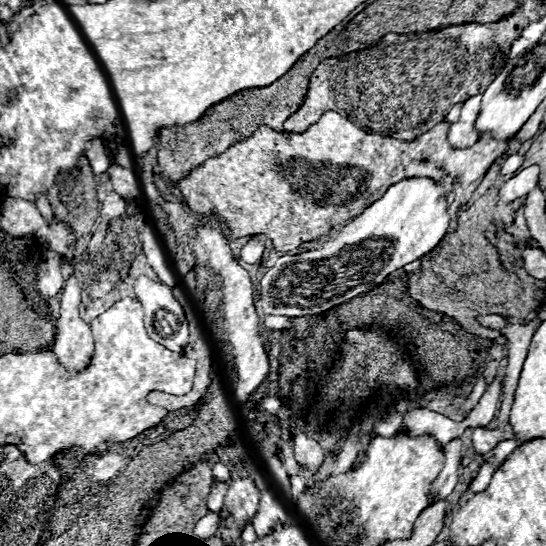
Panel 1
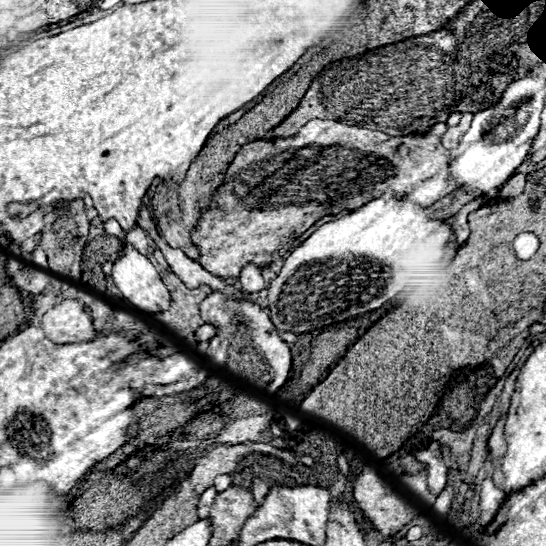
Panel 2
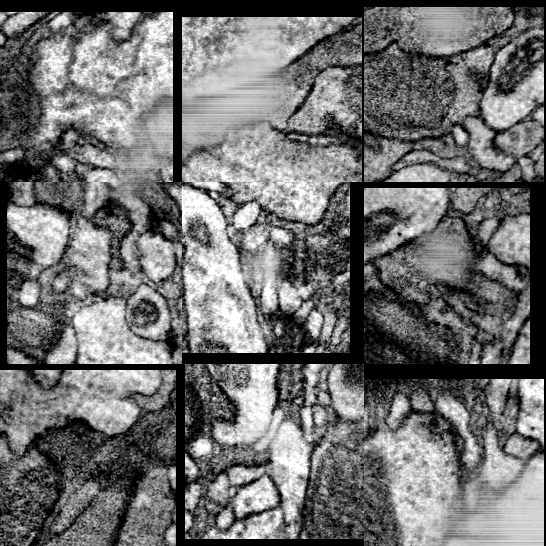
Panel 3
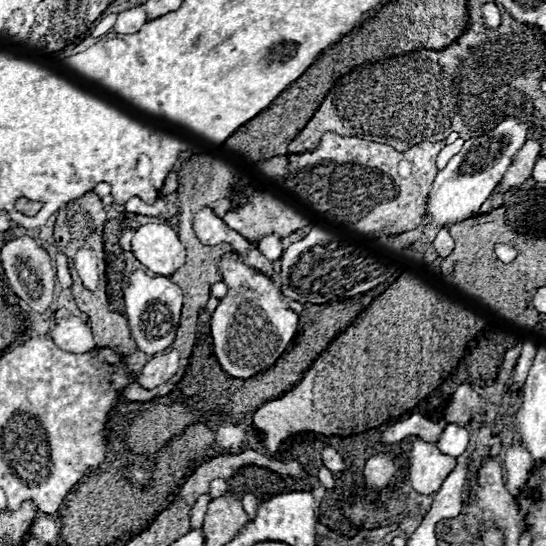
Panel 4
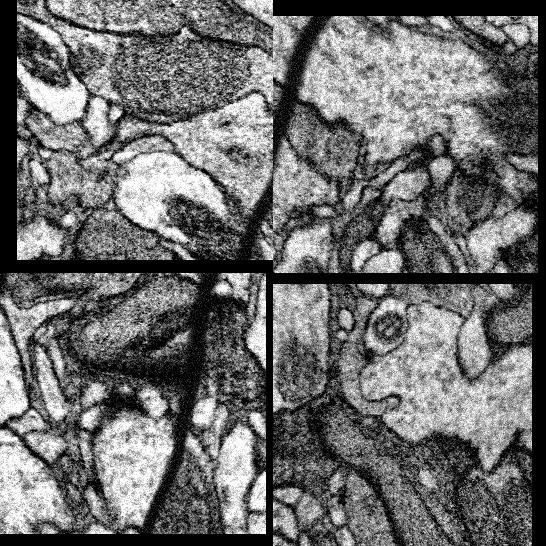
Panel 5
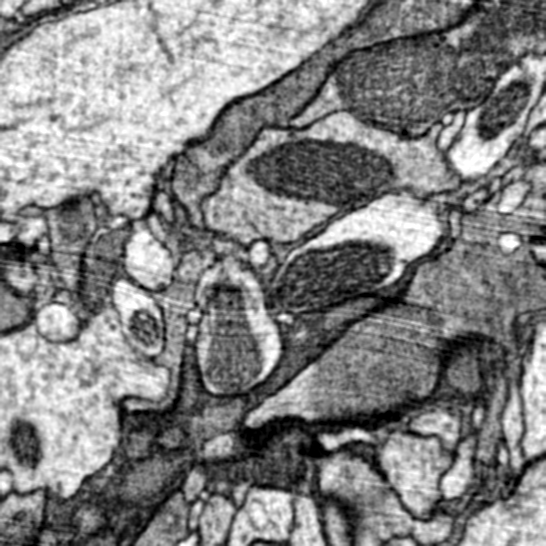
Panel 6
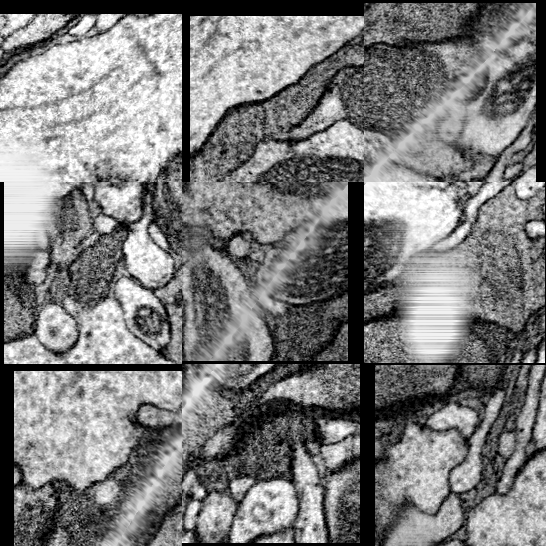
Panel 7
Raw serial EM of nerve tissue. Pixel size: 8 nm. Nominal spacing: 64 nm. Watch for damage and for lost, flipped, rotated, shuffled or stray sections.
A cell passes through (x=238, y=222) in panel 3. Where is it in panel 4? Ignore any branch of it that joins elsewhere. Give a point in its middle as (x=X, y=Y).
(x=271, y=246)

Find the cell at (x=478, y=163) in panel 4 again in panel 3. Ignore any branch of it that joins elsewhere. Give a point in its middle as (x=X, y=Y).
(x=525, y=74)

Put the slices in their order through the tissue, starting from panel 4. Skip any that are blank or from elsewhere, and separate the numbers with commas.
4, 2, 6, 7, 1, 5, 3

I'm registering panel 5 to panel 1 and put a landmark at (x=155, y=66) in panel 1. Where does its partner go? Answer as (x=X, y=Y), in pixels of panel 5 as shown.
(x=362, y=80)

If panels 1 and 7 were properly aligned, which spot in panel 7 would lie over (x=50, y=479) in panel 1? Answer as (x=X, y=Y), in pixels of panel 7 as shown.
(x=51, y=497)

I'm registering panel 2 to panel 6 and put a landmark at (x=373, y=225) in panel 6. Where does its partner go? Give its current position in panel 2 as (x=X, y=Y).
(x=373, y=224)

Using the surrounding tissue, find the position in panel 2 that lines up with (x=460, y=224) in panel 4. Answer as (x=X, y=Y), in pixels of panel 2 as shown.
(x=480, y=209)

